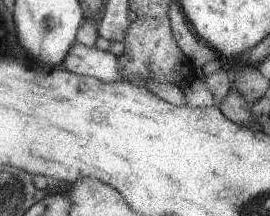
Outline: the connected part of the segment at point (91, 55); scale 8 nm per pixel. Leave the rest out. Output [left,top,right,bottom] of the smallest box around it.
[63,43,126,83]

